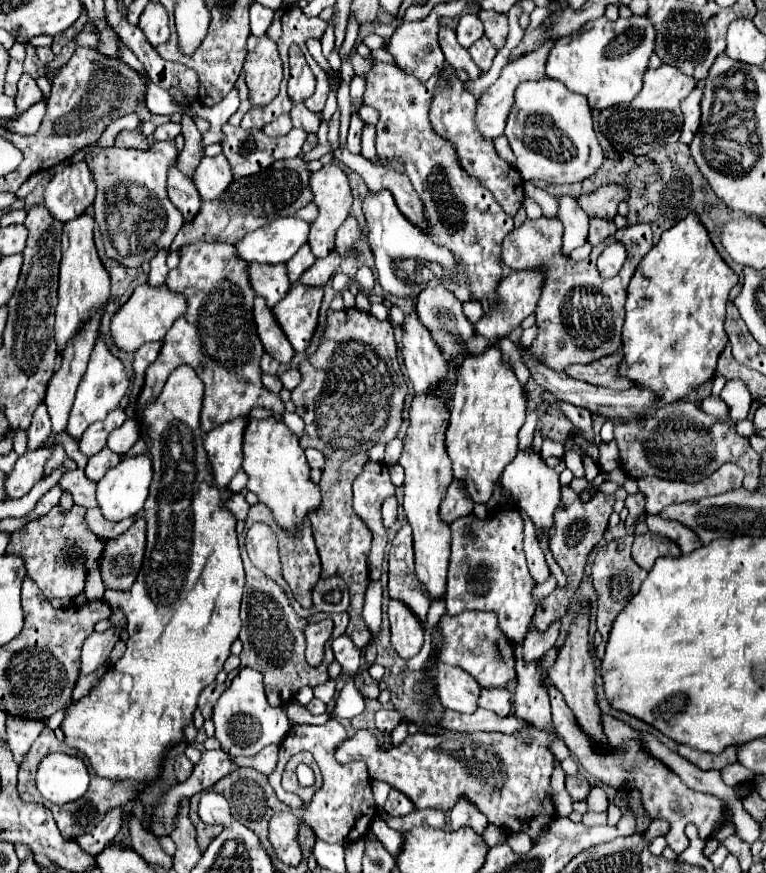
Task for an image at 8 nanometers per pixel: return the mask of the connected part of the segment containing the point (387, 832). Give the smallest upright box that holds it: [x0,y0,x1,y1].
[371,818,403,856]

